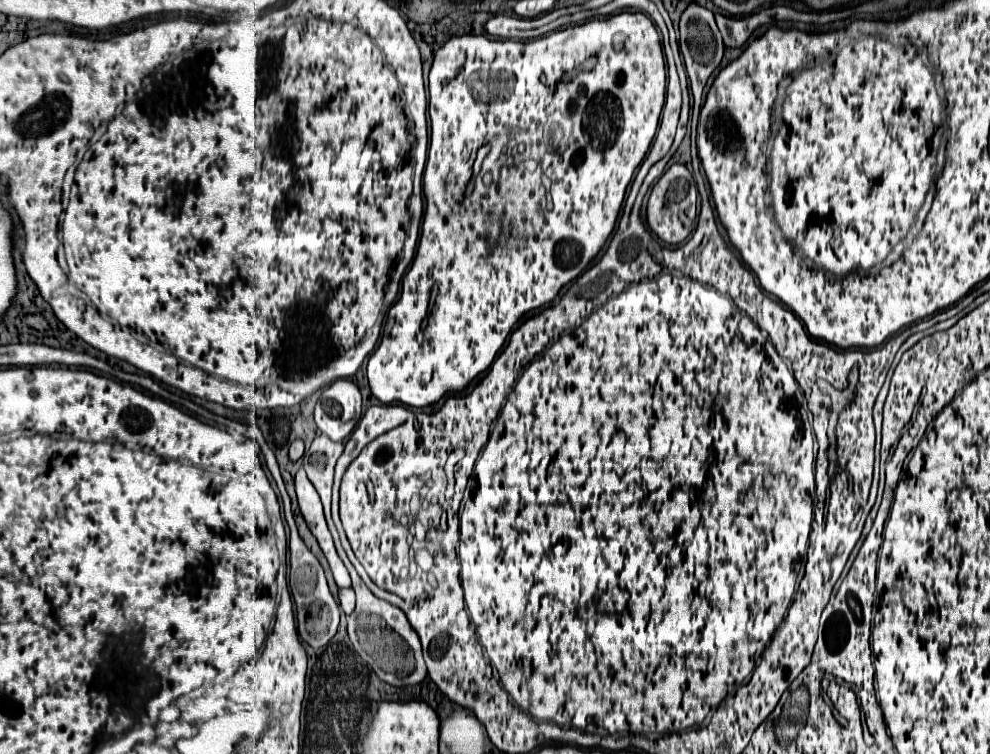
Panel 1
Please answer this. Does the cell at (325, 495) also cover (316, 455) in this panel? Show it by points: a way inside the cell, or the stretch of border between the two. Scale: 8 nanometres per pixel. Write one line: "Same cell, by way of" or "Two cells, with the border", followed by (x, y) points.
Same cell, by way of (317, 475)

